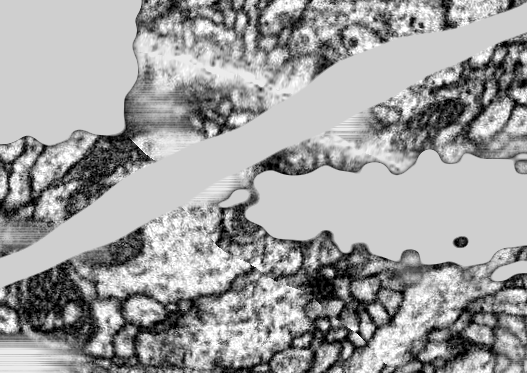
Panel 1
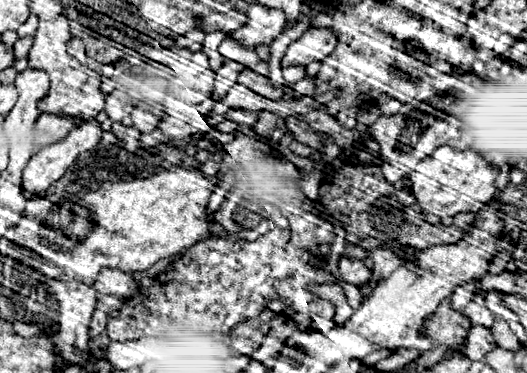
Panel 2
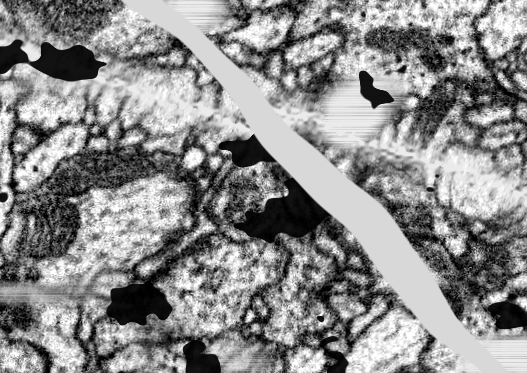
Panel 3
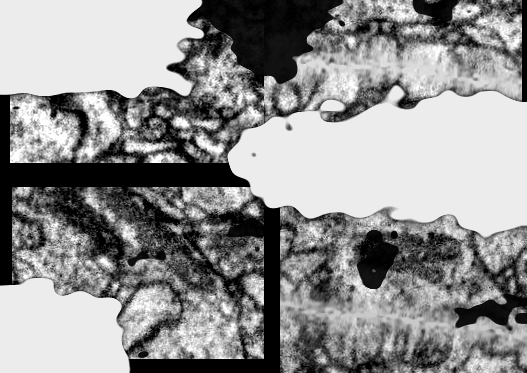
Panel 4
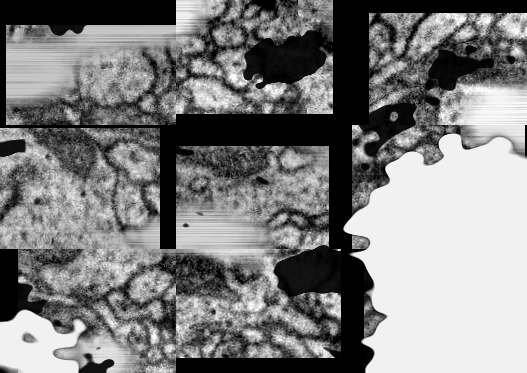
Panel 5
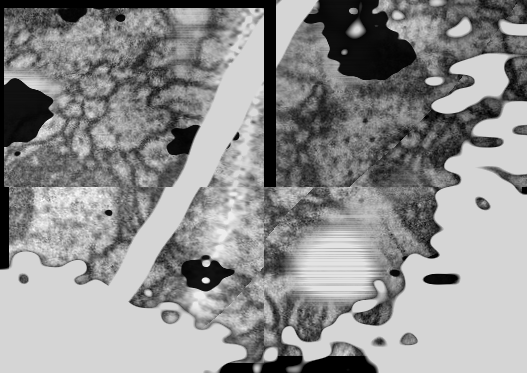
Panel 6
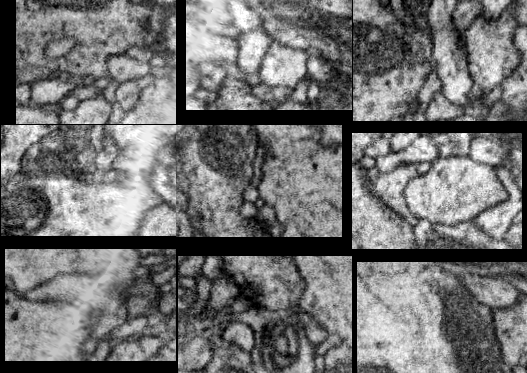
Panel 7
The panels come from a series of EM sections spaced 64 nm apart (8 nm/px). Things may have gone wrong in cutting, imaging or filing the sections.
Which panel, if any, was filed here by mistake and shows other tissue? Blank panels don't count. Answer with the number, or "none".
none

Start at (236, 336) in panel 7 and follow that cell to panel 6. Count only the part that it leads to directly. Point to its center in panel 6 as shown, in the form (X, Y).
(266, 313)

